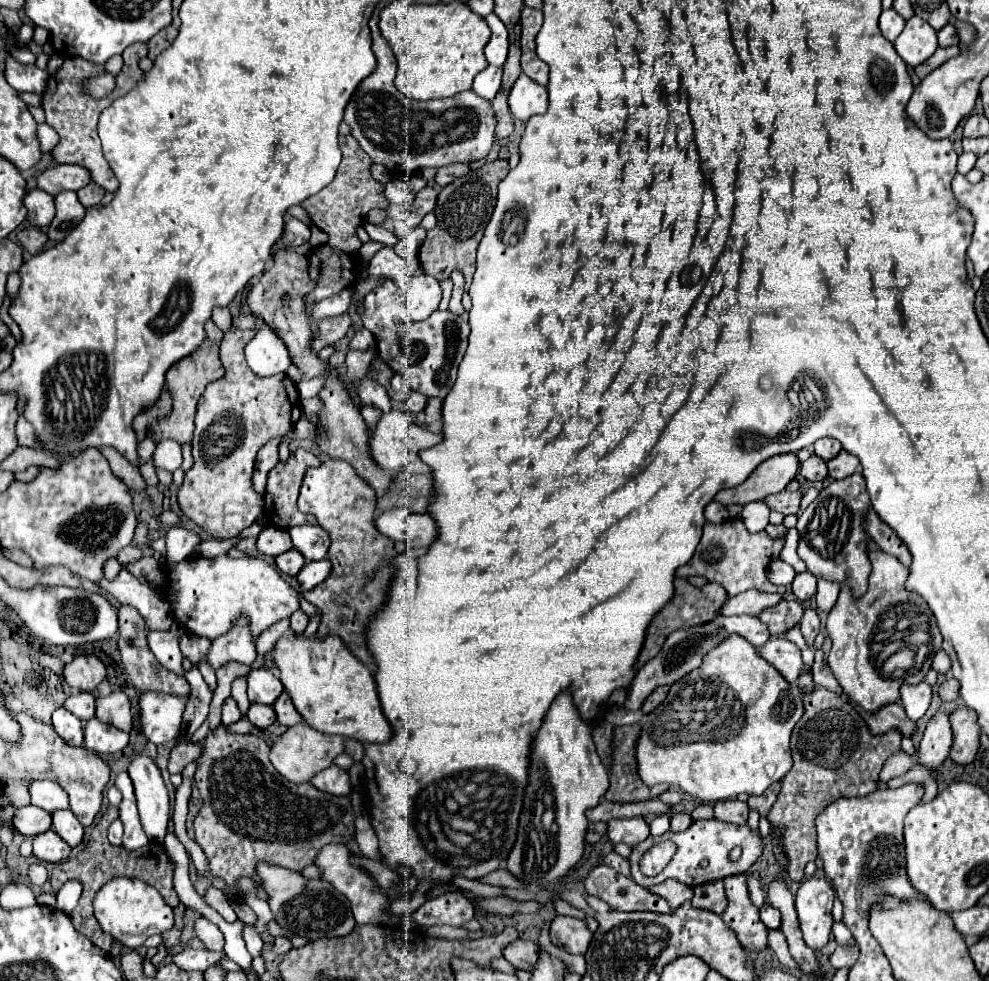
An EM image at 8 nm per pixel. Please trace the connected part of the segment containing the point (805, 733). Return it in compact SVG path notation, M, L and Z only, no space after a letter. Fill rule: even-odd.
M815 687L813 691L803 693L803 717L799 719L797 727L791 735L791 751L793 751L793 767L783 777L783 787L779 791L779 797L773 805L773 809L767 813L767 819L773 829L779 829L781 843L787 853L789 865L787 875L791 881L803 881L803 869L809 861L817 859L817 835L815 835L815 817L833 801L839 797L863 797L877 789L879 771L883 763L897 755L901 751L901 735L897 731L891 731L889 735L871 735L865 721L857 713L857 709L849 701L841 701L843 697L835 691L829 691L825 687Z

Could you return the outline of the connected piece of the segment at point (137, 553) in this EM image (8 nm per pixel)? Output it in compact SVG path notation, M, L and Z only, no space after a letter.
M127 545L125 549L121 549L121 551L117 553L117 559L119 559L121 565L125 565L125 563L131 563L131 561L139 559L141 555L143 555L141 549L137 549L137 547L133 547L133 545Z

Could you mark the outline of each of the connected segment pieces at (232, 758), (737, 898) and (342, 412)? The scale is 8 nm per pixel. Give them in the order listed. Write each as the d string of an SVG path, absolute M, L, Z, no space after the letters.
M221 723L209 735L199 741L197 745L203 747L201 757L195 759L197 771L195 771L195 783L201 793L201 809L193 821L195 829L195 841L201 845L203 853L207 855L209 863L209 879L197 877L195 889L201 895L211 887L211 881L215 877L223 879L225 885L234 896L238 896L237 881L241 877L251 877L257 883L257 897L269 899L265 893L261 879L255 873L257 863L269 863L287 867L291 871L303 871L307 865L313 863L313 859L319 855L321 847L327 843L347 843L355 837L355 809L351 805L349 797L335 797L329 793L323 793L315 789L313 785L297 785L287 781L269 761L269 745L261 735L237 735L229 733L227 727Z
M733 875L723 881L727 895L727 909L723 911L723 921L733 927L739 943L757 953L767 947L769 929L759 919L759 909L749 901L747 893L747 875Z
M333 373L329 375L327 383L325 383L325 391L321 391L321 401L323 401L323 409L317 413L319 419L325 419L325 423L329 423L329 435L325 435L325 439L319 439L317 445L329 455L329 457L337 457L343 459L347 463L353 465L353 469L357 471L359 477L363 477L379 497L383 497L389 491L389 485L393 481L393 473L385 473L383 469L379 469L379 465L373 461L371 453L369 453L369 433L365 427L365 421L361 419L359 409L353 405L353 401L349 399L345 387L339 381L339 375Z

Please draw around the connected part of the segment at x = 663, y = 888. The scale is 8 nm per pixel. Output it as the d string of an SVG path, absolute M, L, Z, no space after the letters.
M667 879L667 881L661 883L661 885L653 885L653 887L649 887L649 891L651 891L651 893L655 891L655 895L663 897L673 909L681 907L683 903L691 901L691 897L693 897L693 889L677 883L675 879L671 879L671 881Z

